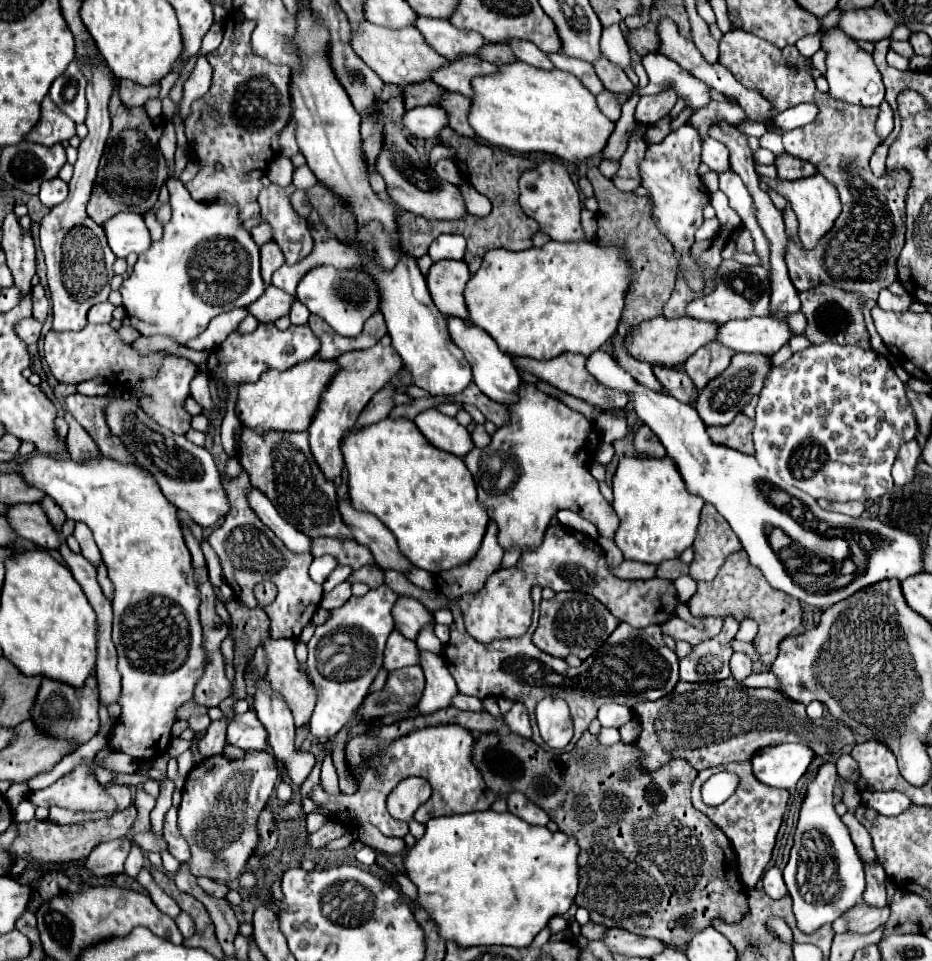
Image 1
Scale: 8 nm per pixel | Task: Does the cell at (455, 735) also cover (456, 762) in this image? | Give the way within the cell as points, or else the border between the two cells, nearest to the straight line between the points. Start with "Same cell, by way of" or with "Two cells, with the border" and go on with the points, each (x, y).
Same cell, by way of (452, 749)

